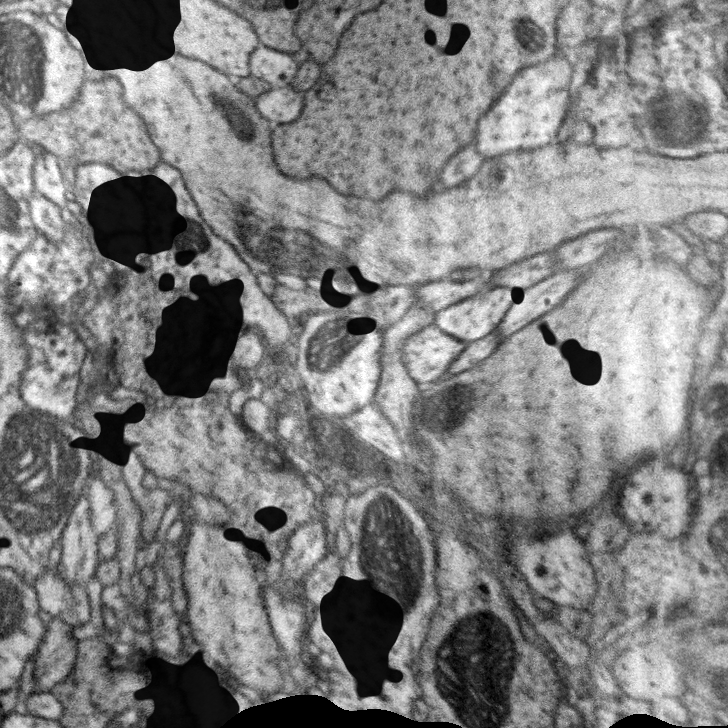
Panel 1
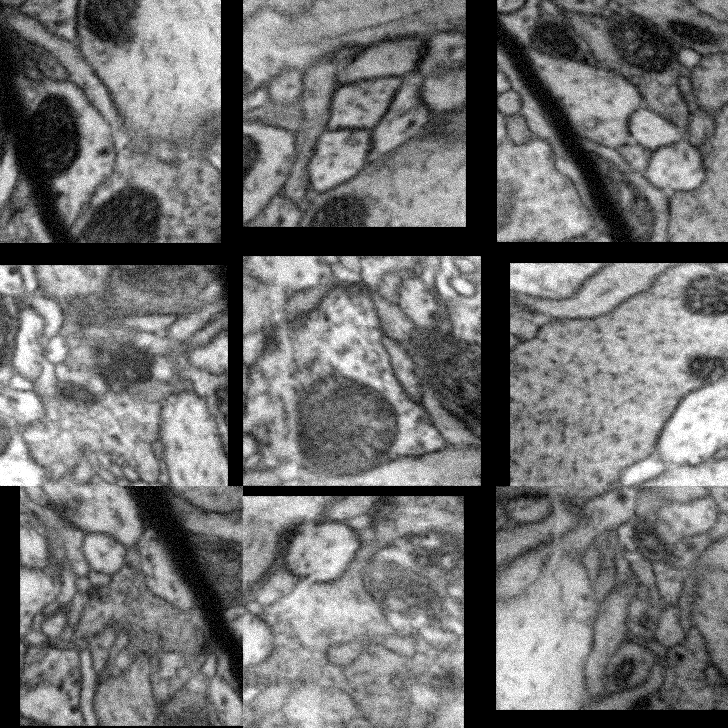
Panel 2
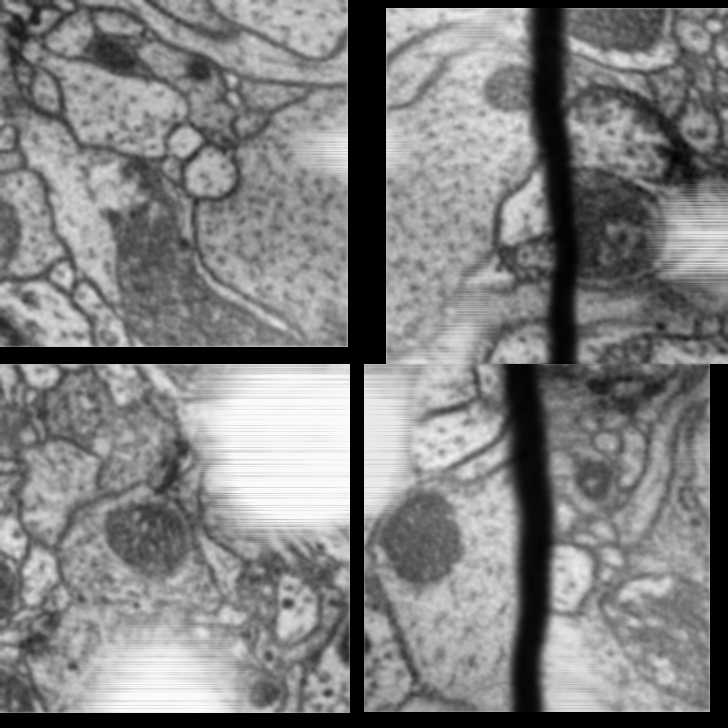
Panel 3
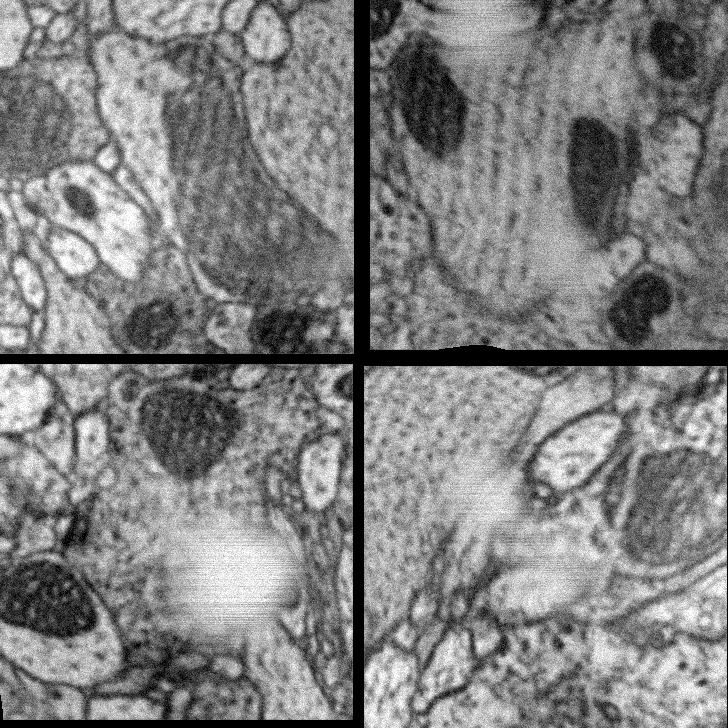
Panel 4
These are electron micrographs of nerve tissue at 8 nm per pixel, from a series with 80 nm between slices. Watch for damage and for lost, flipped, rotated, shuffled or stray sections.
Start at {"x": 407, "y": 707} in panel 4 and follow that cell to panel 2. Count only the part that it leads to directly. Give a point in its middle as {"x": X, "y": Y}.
{"x": 248, "y": 161}

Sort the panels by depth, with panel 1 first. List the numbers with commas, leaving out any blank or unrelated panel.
1, 2, 3, 4

